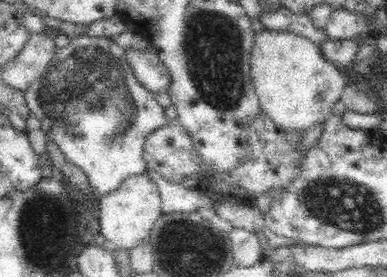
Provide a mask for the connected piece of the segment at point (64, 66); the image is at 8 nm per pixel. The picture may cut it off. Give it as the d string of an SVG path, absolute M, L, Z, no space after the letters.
M86 34L73 37L68 46L58 48L44 74L25 90L31 115L38 118L44 134L58 147L63 158L86 175L87 186L98 198L116 192L134 174L147 175L149 169L143 158L146 138L169 121L154 93L135 77L123 52L124 48L110 38Z

